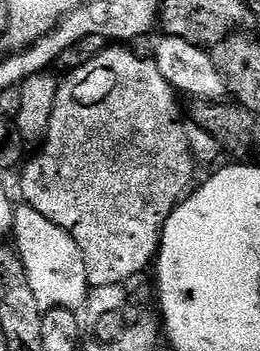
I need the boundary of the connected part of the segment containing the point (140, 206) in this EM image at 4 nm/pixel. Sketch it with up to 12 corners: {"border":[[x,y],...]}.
{"border":[[110,45],[58,85],[25,206],[91,288],[155,262],[196,164],[179,92]]}

